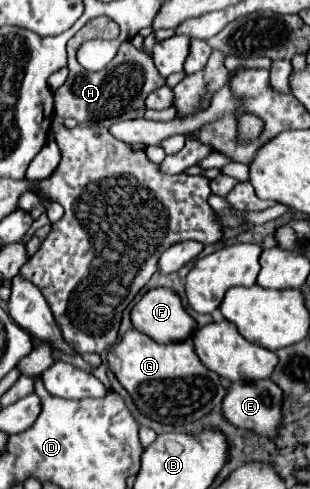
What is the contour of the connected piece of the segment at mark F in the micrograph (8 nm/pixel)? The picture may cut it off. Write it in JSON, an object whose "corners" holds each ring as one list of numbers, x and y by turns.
{"corners":[[152,288,132,308,132,326,154,342,168,344,190,338,194,318,184,310,176,292]]}

